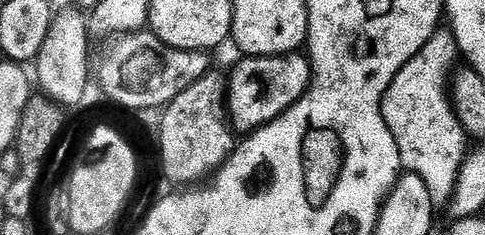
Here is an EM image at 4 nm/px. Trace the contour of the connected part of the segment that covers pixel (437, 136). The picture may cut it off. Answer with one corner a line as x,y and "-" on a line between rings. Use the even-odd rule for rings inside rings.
439,29
420,48
420,52
392,80
382,98
382,115
396,140
402,170
420,176
428,186
435,204
449,203
462,163
468,157
468,139
460,120
454,114
452,94
448,87
455,73
454,61
459,61
458,45
449,29

